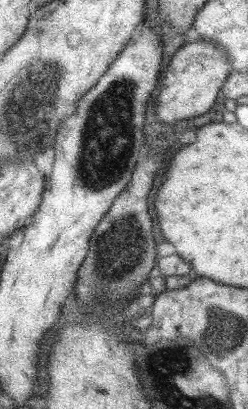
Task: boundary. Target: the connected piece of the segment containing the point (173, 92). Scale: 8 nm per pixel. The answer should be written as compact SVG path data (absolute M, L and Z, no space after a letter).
M195 40L184 43L171 57L165 69L161 69L158 96L154 99L155 122L183 123L207 113L215 103L219 90L231 73L225 50L211 40Z

